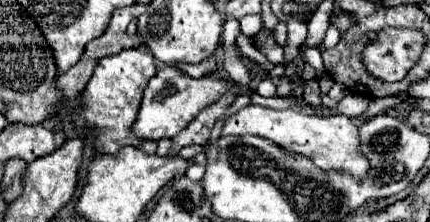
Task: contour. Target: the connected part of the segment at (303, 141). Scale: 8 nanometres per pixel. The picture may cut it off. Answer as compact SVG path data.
M247 105L235 115L227 117L223 123L221 135L257 135L275 141L279 147L287 151L301 153L309 157L315 165L319 165L325 171L331 169L347 169L355 179L363 179L369 169L369 161L359 153L359 135L357 125L343 115L333 117L319 117L319 115L307 115L295 109L267 109L259 105Z

